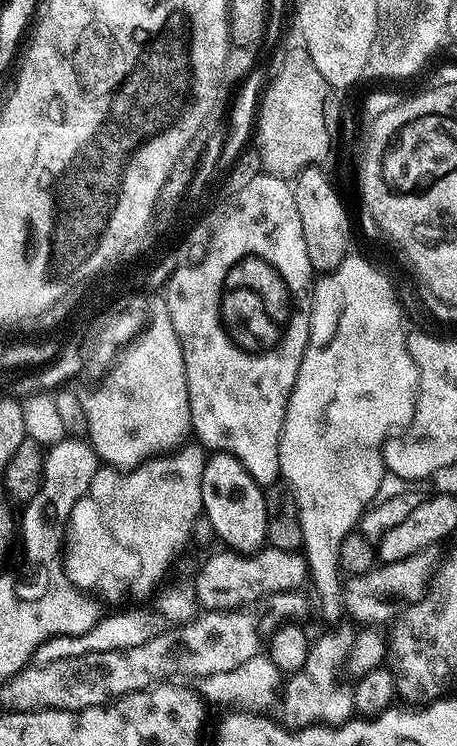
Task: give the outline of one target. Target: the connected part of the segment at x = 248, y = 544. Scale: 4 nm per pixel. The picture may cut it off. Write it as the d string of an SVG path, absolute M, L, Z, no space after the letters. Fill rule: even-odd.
M213 452L205 459L202 470L202 506L211 525L217 532L218 541L225 549L241 554L259 552L265 547L268 531L266 530L265 489L234 458L225 452Z

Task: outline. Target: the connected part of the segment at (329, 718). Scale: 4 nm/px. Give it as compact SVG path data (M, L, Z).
M336 626L325 636L311 641L306 658L306 666L302 670L291 673L282 688L282 695L278 700L280 708L279 719L285 728L295 730L298 728L311 728L313 726L327 726L338 728L353 719L352 693L347 687L336 681L336 668L340 669L348 659L348 651L354 642L356 632L353 629Z

